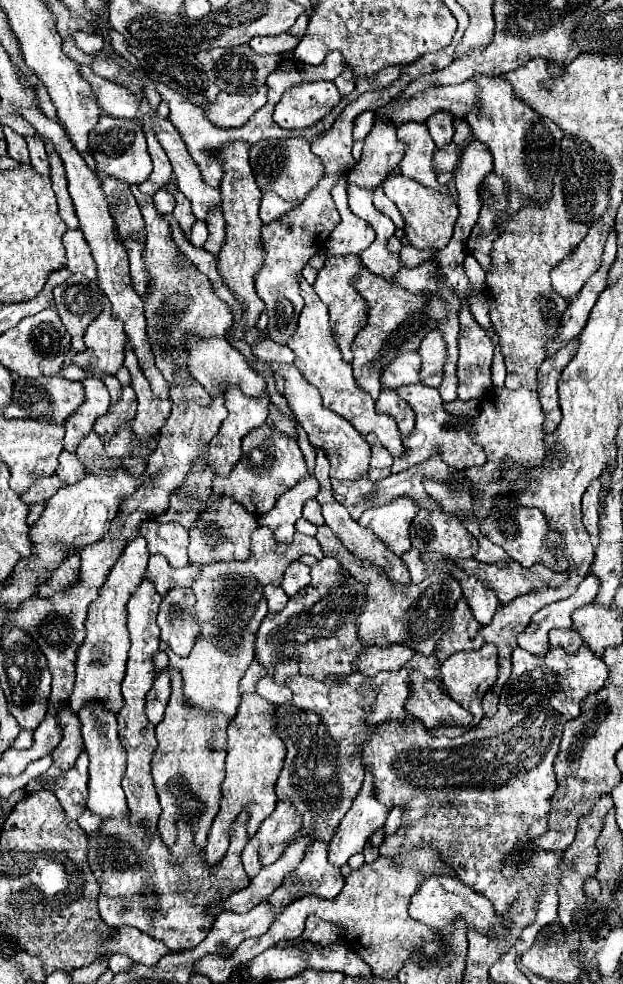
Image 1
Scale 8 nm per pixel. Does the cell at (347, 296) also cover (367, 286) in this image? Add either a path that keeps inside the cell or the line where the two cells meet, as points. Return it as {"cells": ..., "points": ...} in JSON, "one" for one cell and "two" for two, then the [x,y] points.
{"cells":"two","points":[[350,364],[353,359],[352,343],[356,335],[366,326],[368,318],[368,306],[364,298],[353,286],[353,280],[357,277],[361,264]]}

